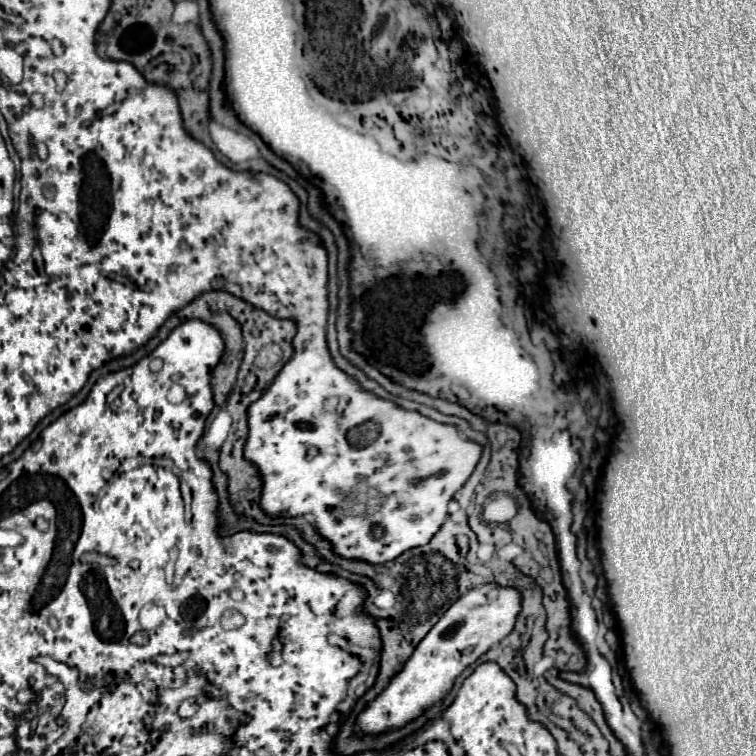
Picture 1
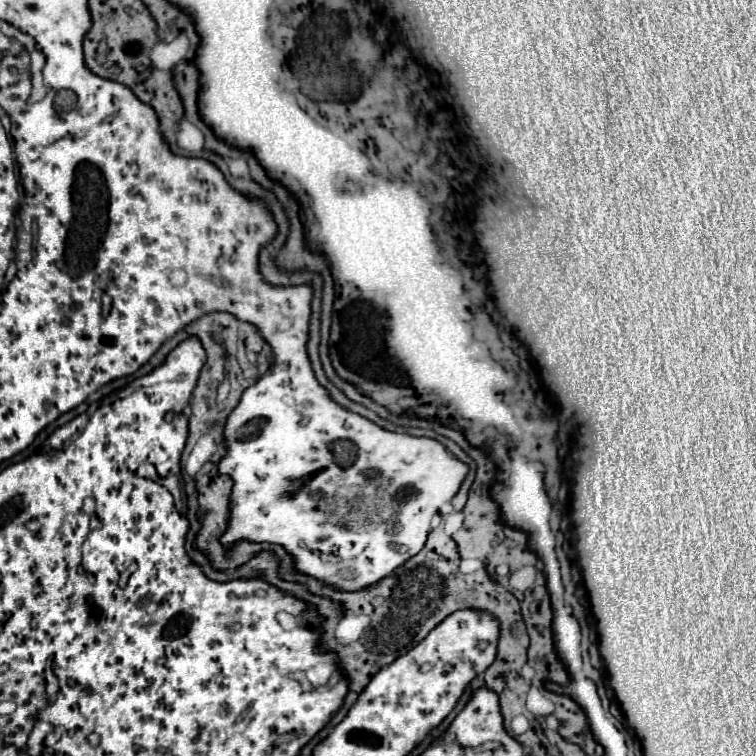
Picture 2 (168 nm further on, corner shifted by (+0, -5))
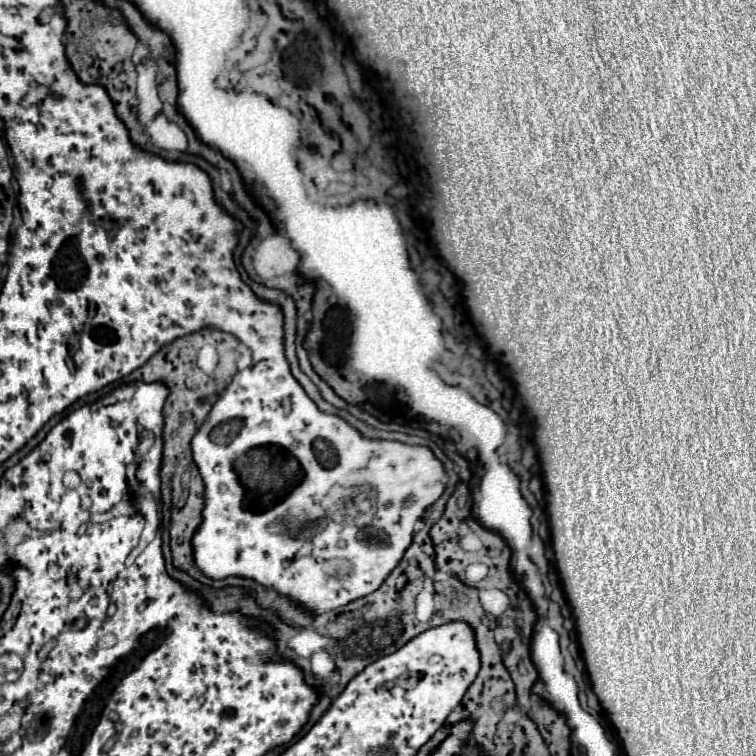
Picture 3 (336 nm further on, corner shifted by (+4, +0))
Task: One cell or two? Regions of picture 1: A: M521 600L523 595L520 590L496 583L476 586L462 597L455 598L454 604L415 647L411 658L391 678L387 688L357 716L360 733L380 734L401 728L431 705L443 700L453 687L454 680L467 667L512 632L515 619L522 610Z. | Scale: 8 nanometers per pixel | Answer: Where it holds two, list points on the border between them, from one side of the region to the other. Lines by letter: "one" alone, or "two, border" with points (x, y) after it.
A: one

